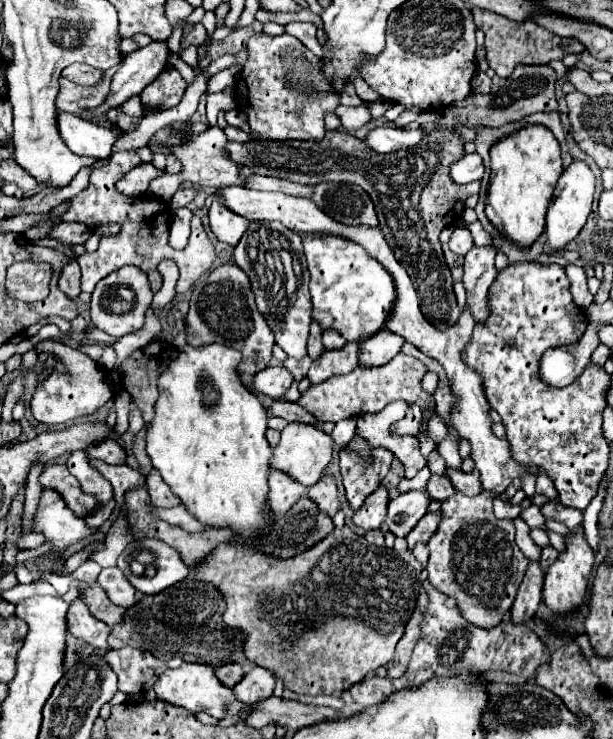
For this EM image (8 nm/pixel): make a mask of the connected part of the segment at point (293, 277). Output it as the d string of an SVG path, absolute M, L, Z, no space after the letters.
M251 222L239 244L235 246L235 264L249 276L255 294L257 308L265 316L269 328L275 334L275 342L285 350L287 356L301 360L307 354L307 336L311 324L311 296L309 296L309 272L305 268L305 256L301 236L279 222Z

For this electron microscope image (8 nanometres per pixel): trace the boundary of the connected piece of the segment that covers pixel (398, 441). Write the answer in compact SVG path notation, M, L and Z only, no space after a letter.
M403 436L403 438L393 438L387 444L379 444L387 450L391 450L405 466L405 476L413 478L417 474L417 470L421 470L427 460L421 456L419 452L419 442L415 436Z

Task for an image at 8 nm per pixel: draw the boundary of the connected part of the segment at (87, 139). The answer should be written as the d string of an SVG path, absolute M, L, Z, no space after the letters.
M61 112L57 116L57 128L67 144L67 148L79 156L95 156L95 158L107 158L113 154L113 142L115 136L89 120L79 118L71 112Z

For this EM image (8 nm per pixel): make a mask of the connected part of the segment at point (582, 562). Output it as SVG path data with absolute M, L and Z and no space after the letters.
M583 526L573 528L569 536L565 536L565 550L559 552L557 560L547 568L545 574L545 586L543 586L543 600L551 608L553 614L565 614L575 610L589 588L589 578L593 576L593 564L595 564L595 554L591 546L587 544L587 536Z

